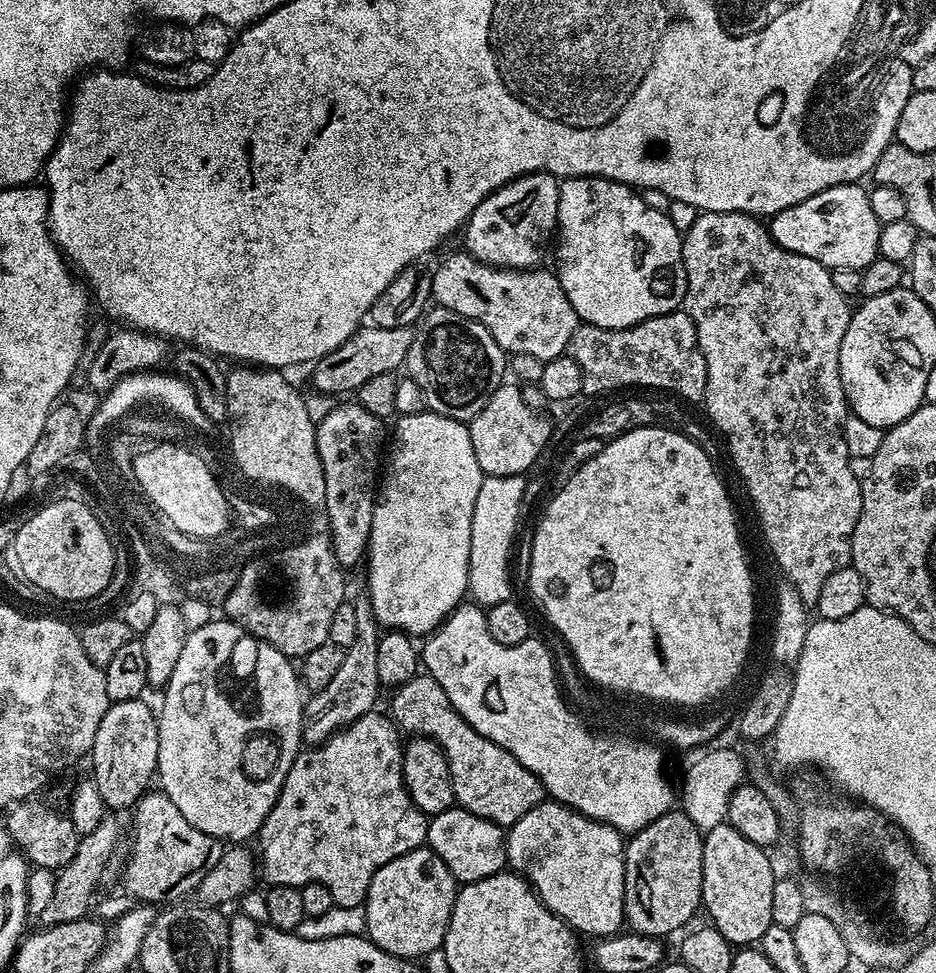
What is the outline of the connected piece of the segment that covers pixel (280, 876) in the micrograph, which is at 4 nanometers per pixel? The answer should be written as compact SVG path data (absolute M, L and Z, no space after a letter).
M373 710L362 714L362 718L358 718L353 724L348 724L345 728L341 728L340 731L335 732L332 737L325 740L322 744L305 747L290 766L290 770L286 774L286 782L278 794L278 802L274 802L270 814L260 827L258 833L258 841L260 840L260 852L258 848L259 875L263 879L265 876L269 880L267 883L272 886L301 888L303 884L318 882L322 886L326 886L326 890L330 890L330 898L333 905L338 908L363 905L364 901L368 899L370 882L374 878L374 874L378 874L378 870L382 870L382 866L386 866L386 862L390 862L394 858L398 858L415 848L425 847L428 839L429 817L425 816L422 810L418 810L418 806L414 806L414 802L406 790L406 786L404 785L404 771L402 770L403 761L404 750L401 733L398 731L396 725L392 723L391 719L385 713L383 716L380 710Z

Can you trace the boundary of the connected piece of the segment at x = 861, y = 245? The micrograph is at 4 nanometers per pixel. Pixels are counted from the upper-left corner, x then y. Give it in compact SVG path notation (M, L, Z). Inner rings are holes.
M855 184L830 186L806 202L798 202L786 210L777 212L770 220L770 231L774 242L794 254L814 258L822 266L854 266L863 270L878 256L878 238L880 223L874 218L874 209L870 207L869 189Z

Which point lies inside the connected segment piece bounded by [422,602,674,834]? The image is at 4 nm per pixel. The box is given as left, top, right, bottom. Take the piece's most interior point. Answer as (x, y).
(511, 694)

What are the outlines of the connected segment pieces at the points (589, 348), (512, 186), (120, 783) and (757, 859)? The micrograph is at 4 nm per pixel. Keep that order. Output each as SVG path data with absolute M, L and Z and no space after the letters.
M683 310L646 318L629 328L603 328L583 322L577 323L574 334L568 343L567 355L572 356L574 362L578 362L578 366L582 370L584 375L582 389L585 393L612 392L615 388L624 388L620 390L665 388L666 391L673 392L673 394L668 394L687 402L689 405L699 405L704 399L706 358L702 358L702 350L698 346L698 334L694 330L694 322Z
M531 172L514 178L494 190L470 214L462 229L463 247L468 255L491 268L532 270L544 256L548 239L553 239L558 225L560 180L548 172Z
M147 699L127 700L117 704L109 703L102 722L98 722L98 734L94 734L90 761L92 760L92 773L90 779L96 784L105 809L128 808L135 809L145 792L153 787L158 773L158 716L147 704Z
M727 822L703 833L702 901L707 919L733 946L752 946L766 934L773 924L770 918L770 897L774 891L777 873L772 873L769 853L758 847L750 838L742 838L734 826Z

